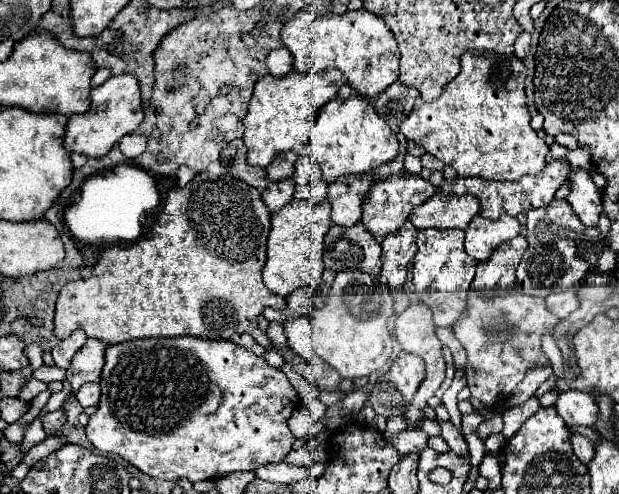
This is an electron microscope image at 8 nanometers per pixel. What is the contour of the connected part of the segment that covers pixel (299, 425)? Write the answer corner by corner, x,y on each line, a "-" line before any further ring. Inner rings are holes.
299,407
291,417
289,417
289,429
295,437
299,439
307,439
309,435
313,435
313,429
311,429
311,423
309,423
309,415
307,415
307,409
305,407

